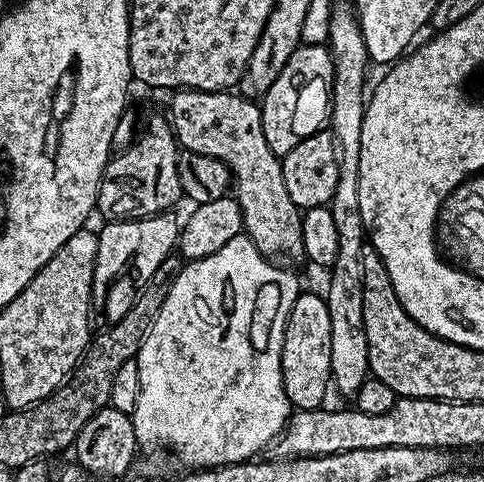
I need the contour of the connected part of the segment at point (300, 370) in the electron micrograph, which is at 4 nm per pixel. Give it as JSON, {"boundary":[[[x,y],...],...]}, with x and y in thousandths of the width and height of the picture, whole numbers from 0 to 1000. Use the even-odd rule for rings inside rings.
{"boundary":[[[620,606],[593,660],[585,691],[581,772],[593,828],[610,851],[655,851],[676,826],[684,788],[684,699],[680,697],[680,639],[665,608]]]}

